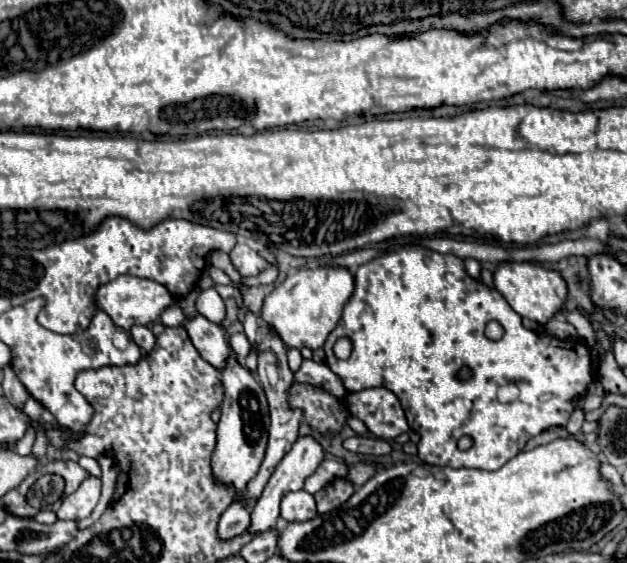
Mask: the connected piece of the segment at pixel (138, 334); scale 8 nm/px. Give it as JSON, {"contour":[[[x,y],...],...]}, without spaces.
{"contour":[[[136,325],[130,329],[130,335],[134,339],[134,343],[144,351],[144,353],[150,353],[154,349],[154,343],[156,343],[156,337],[154,333],[148,329],[148,327],[142,327],[142,325]]]}

